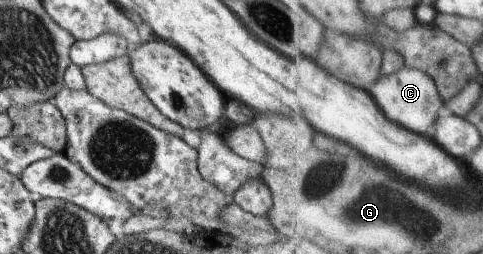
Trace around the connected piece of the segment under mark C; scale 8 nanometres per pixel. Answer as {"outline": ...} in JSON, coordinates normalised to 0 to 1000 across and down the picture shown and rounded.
{"outline":[[[839,260],[820,287],[791,295],[774,339],[766,339],[762,362],[803,469],[826,484],[849,516],[880,528],[886,539],[892,539],[894,524],[903,524],[899,484],[903,484],[907,445],[921,402],[901,311],[886,283]]]}

